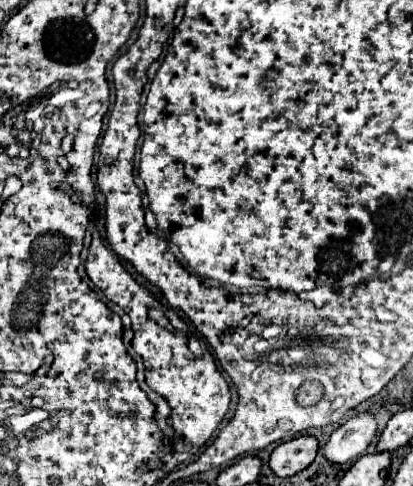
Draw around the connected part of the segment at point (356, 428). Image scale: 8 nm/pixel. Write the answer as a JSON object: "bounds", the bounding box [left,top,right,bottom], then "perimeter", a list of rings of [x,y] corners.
{"bounds":[324,412,376,464],"perimeter":[[[358,412],[332,432],[324,448],[324,456],[336,464],[344,464],[350,458],[360,456],[374,436],[376,436],[376,416],[370,412]]]}

